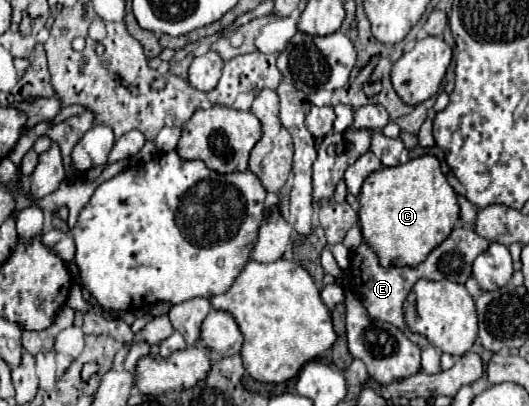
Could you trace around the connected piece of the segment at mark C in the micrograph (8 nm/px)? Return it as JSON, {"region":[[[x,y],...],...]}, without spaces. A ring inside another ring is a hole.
{"region":[[[434,155],[410,159],[404,165],[370,173],[360,189],[358,225],[364,243],[378,255],[382,267],[416,267],[454,229],[460,215],[456,193]]]}

